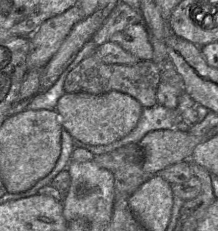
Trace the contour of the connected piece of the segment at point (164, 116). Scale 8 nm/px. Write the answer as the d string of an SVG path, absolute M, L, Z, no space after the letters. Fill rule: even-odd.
M185 92L181 93L178 96L178 105L174 109L168 109L164 107L163 105L157 103L153 107L144 108L142 109L141 117L135 126L135 128L125 137L121 138L120 140L117 140L111 144L108 145L89 145L86 143L82 143L78 140L73 139L74 147L81 147L89 150L92 152L95 156L110 153L112 151L115 151L121 147L124 147L126 145L129 145L131 143L139 143L139 141L148 133L155 130L173 130L173 129L184 129L179 128L180 122L182 121L182 112L184 109L188 107L195 106L196 102Z

